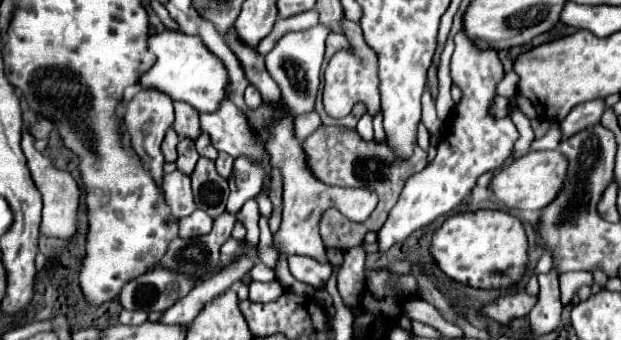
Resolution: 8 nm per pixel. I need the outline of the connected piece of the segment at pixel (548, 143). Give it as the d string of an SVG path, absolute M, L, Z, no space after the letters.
M553 123L545 137L535 139L535 141L531 143L531 149L533 149L533 151L539 151L539 149L557 149L559 143L561 143L561 131L559 131L559 125Z

